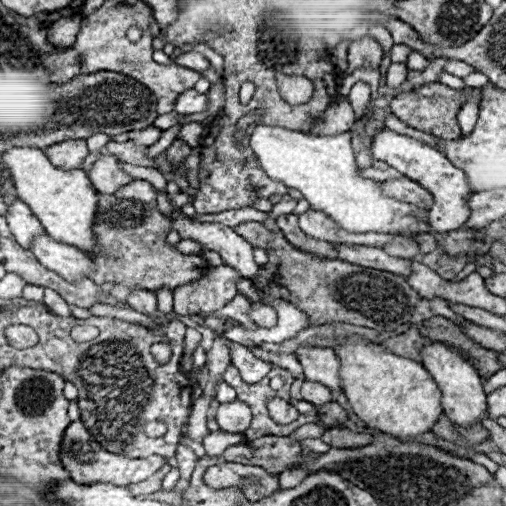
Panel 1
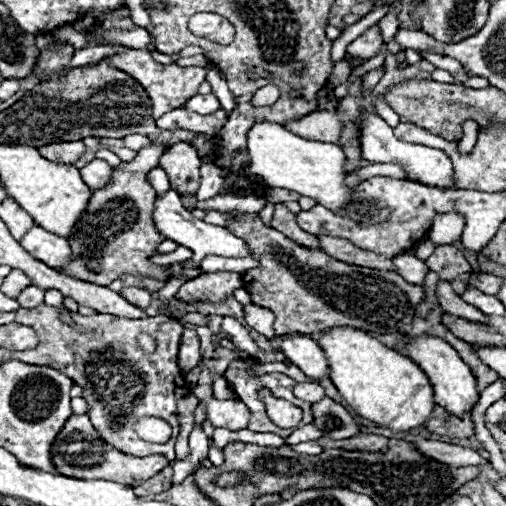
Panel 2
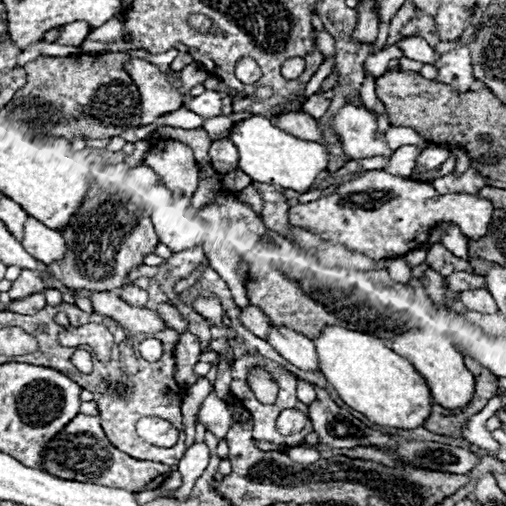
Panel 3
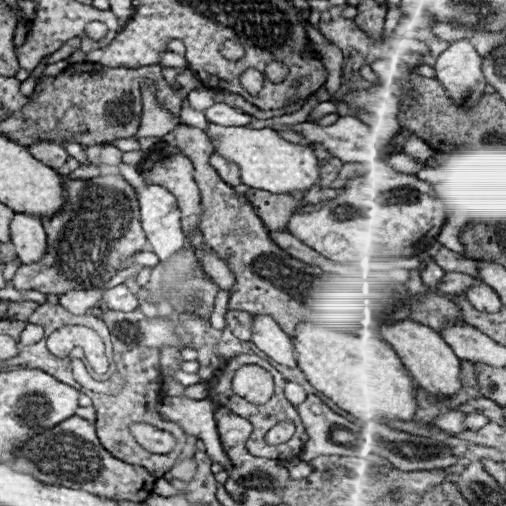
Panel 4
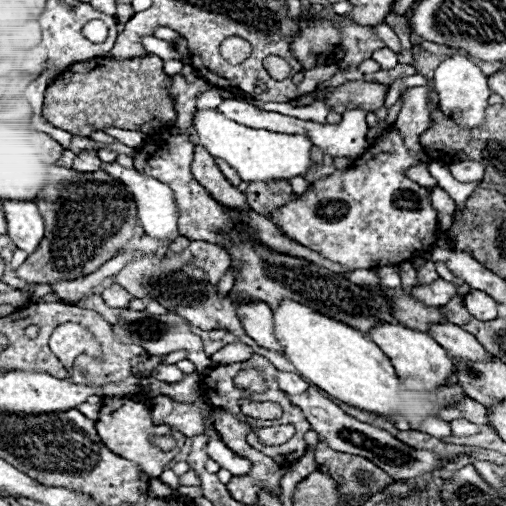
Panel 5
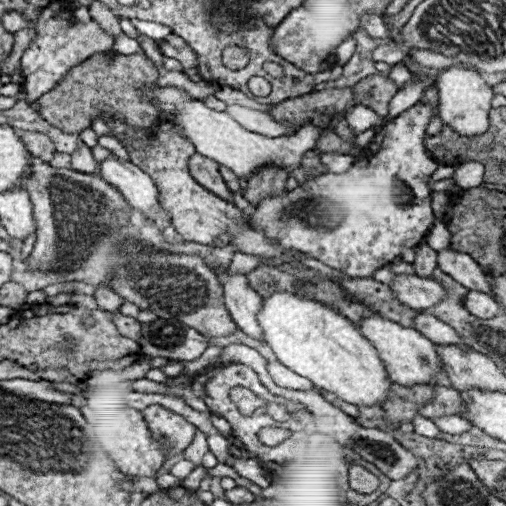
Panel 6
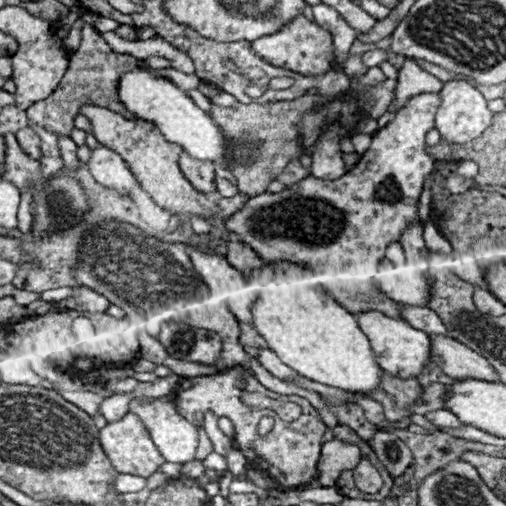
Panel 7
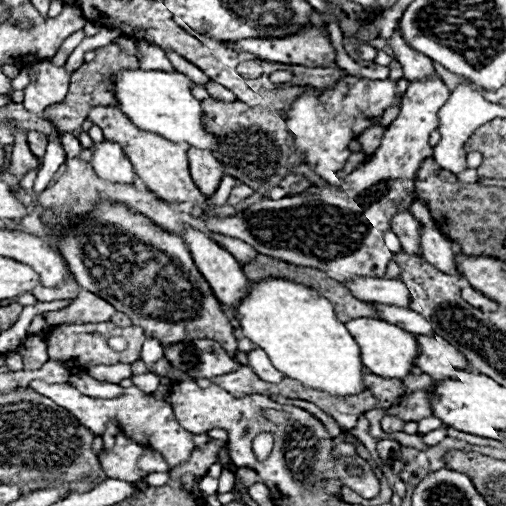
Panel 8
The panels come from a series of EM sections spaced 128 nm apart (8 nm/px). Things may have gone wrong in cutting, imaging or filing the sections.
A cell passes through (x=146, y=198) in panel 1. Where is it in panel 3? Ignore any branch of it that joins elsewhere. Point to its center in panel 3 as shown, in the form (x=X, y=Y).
(x=111, y=235)

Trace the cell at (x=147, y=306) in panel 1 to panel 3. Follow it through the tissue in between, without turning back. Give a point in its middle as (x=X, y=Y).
(x=136, y=297)

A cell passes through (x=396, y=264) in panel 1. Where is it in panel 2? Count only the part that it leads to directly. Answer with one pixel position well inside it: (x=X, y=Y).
(x=340, y=249)

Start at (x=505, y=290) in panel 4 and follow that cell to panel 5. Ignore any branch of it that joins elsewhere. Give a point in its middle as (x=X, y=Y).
(x=465, y=266)

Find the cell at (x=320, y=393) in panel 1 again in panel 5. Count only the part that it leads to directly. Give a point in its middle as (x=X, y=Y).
(x=290, y=383)

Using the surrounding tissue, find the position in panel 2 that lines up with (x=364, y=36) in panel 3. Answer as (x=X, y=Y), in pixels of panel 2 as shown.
(x=370, y=39)

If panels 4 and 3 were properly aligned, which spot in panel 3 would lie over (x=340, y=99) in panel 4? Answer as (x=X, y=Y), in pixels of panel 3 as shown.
(x=335, y=90)

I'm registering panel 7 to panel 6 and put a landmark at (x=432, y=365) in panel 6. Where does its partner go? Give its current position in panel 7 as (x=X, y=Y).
(x=438, y=364)

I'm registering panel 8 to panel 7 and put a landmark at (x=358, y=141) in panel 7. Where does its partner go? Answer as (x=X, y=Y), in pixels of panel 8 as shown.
(x=359, y=134)

